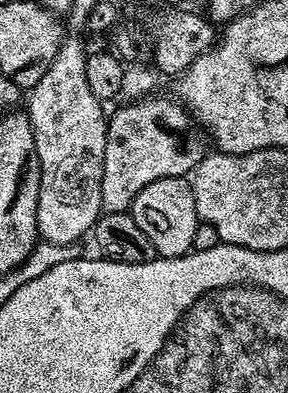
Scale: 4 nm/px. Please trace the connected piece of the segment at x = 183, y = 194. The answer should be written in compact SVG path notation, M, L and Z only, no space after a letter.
M169 178L156 180L156 184L148 184L128 211L136 220L136 225L152 240L152 248L156 248L160 258L179 258L194 249L197 226L200 223L196 212L196 196L192 196L192 188L186 178Z

